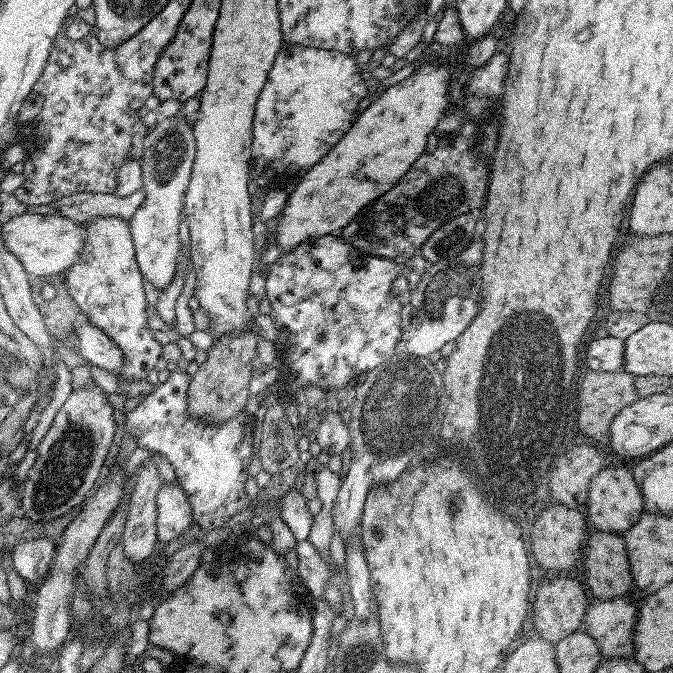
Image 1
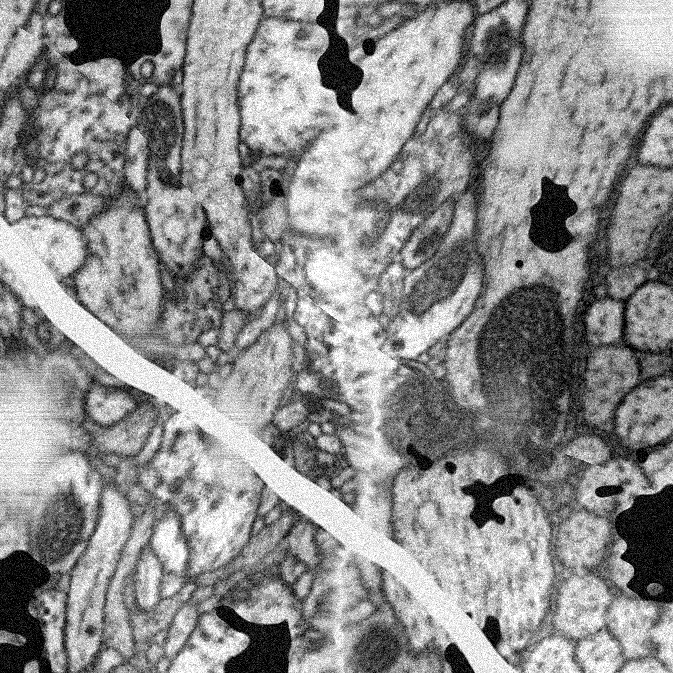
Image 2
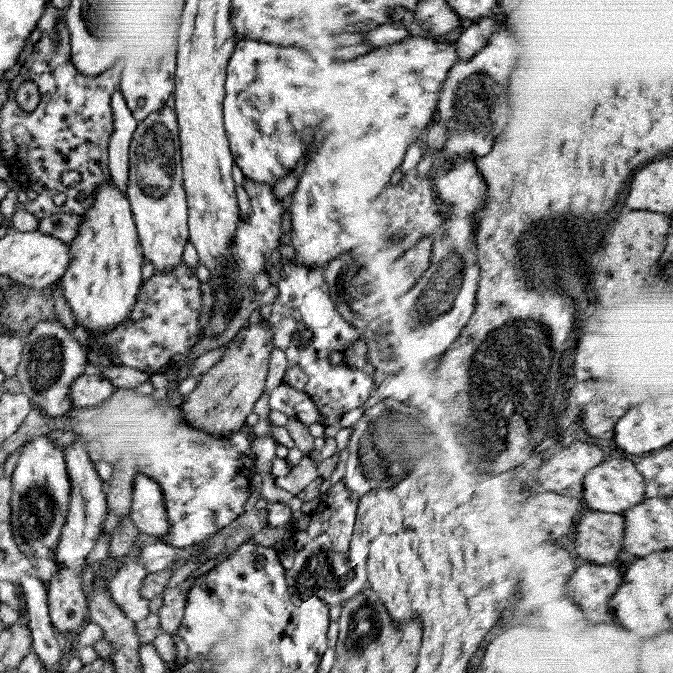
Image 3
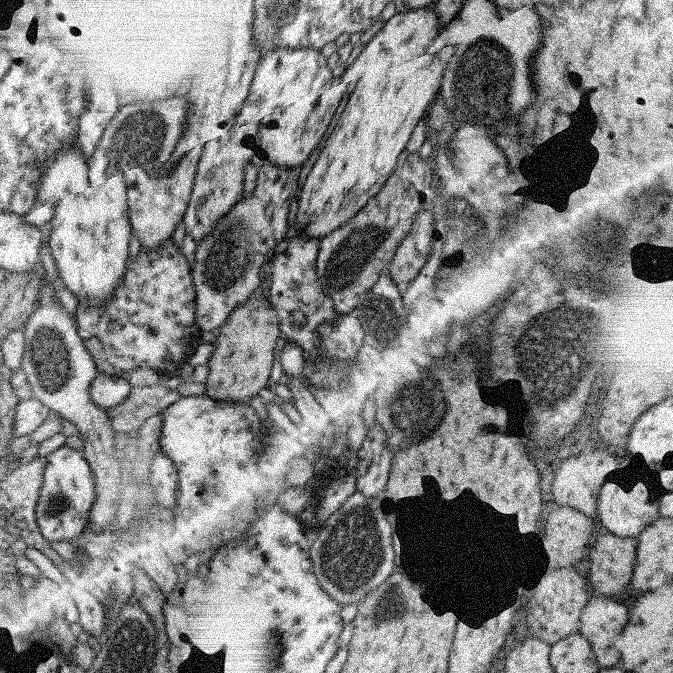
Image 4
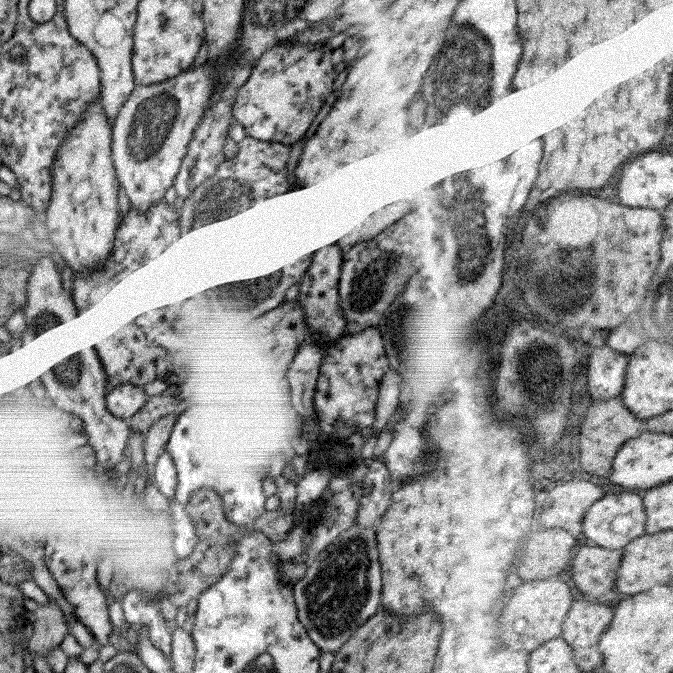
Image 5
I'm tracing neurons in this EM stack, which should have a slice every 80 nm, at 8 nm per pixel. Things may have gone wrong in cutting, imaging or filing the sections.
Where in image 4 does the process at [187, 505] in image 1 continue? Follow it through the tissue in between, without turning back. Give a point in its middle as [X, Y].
[165, 479]

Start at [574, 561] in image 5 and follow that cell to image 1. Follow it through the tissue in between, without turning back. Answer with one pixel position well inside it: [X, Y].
[606, 569]

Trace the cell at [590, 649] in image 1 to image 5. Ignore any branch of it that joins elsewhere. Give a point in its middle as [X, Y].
[554, 664]

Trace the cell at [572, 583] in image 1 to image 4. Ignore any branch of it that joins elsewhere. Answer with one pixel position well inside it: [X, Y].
[555, 609]

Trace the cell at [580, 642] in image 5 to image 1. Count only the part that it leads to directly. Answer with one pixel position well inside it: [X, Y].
[609, 622]

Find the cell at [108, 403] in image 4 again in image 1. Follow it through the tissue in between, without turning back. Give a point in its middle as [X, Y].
[100, 350]

